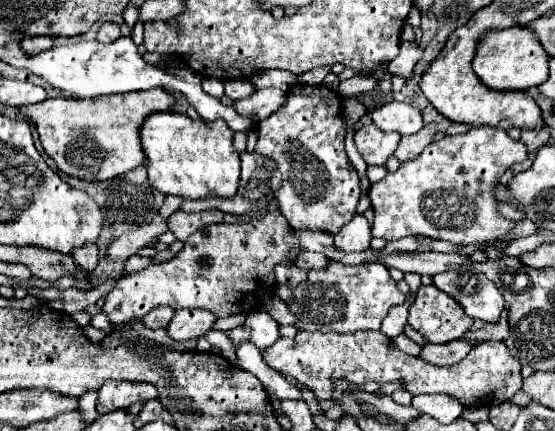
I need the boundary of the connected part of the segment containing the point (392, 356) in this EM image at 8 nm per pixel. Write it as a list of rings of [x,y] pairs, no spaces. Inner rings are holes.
[[[299,331],[295,339],[281,337],[273,347],[265,353],[265,363],[279,373],[295,377],[299,383],[305,383],[321,401],[329,401],[333,397],[335,379],[347,379],[349,383],[391,383],[403,381],[407,383],[407,391],[411,395],[421,393],[445,393],[455,397],[463,407],[483,407],[491,405],[503,389],[503,399],[507,401],[521,389],[521,363],[509,353],[505,343],[485,341],[475,345],[469,355],[451,367],[437,367],[421,357],[405,355],[395,343],[389,345],[381,331],[357,331],[357,333],[309,333]]]

